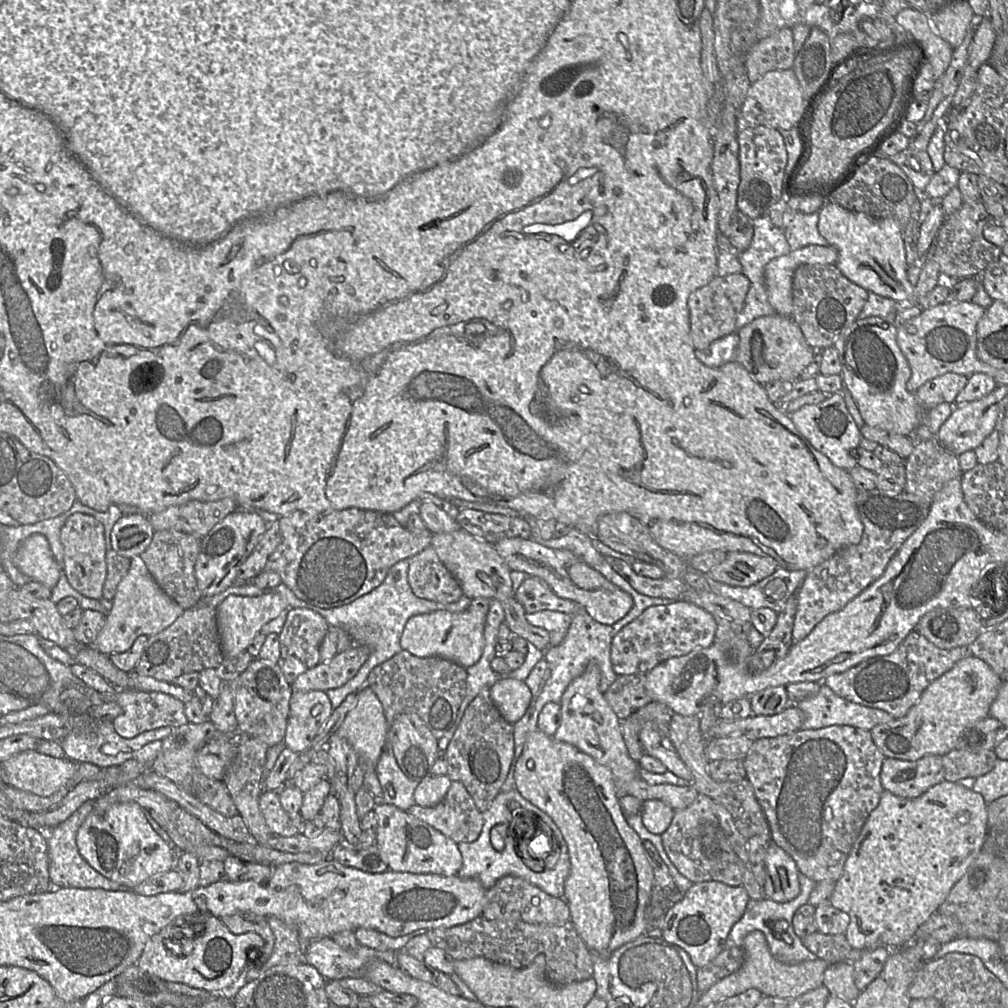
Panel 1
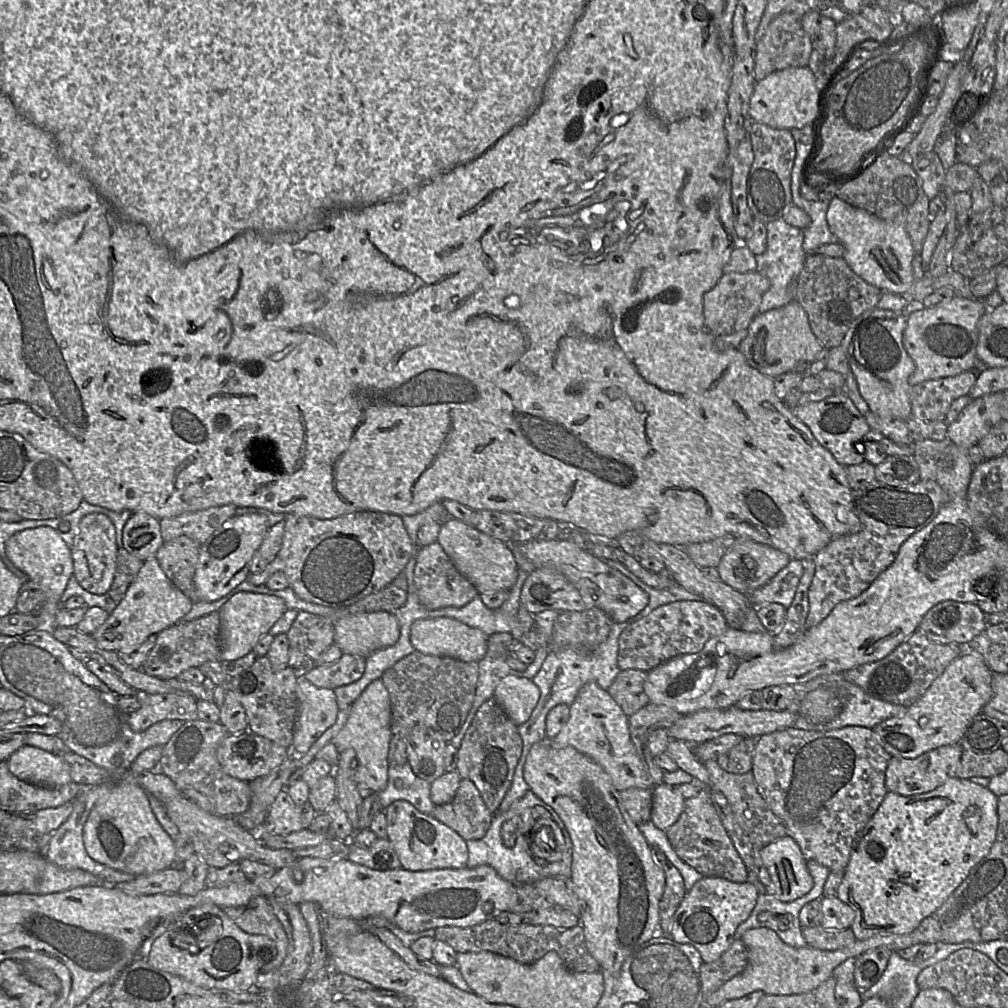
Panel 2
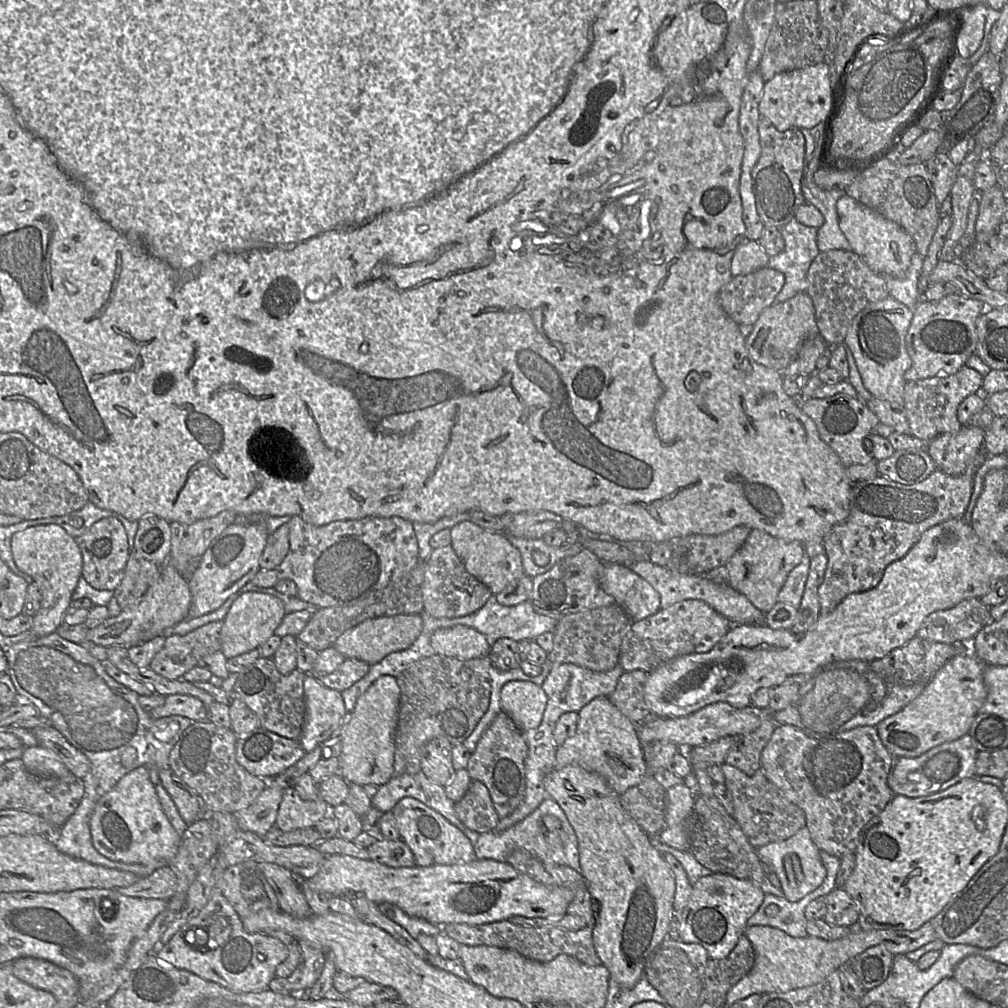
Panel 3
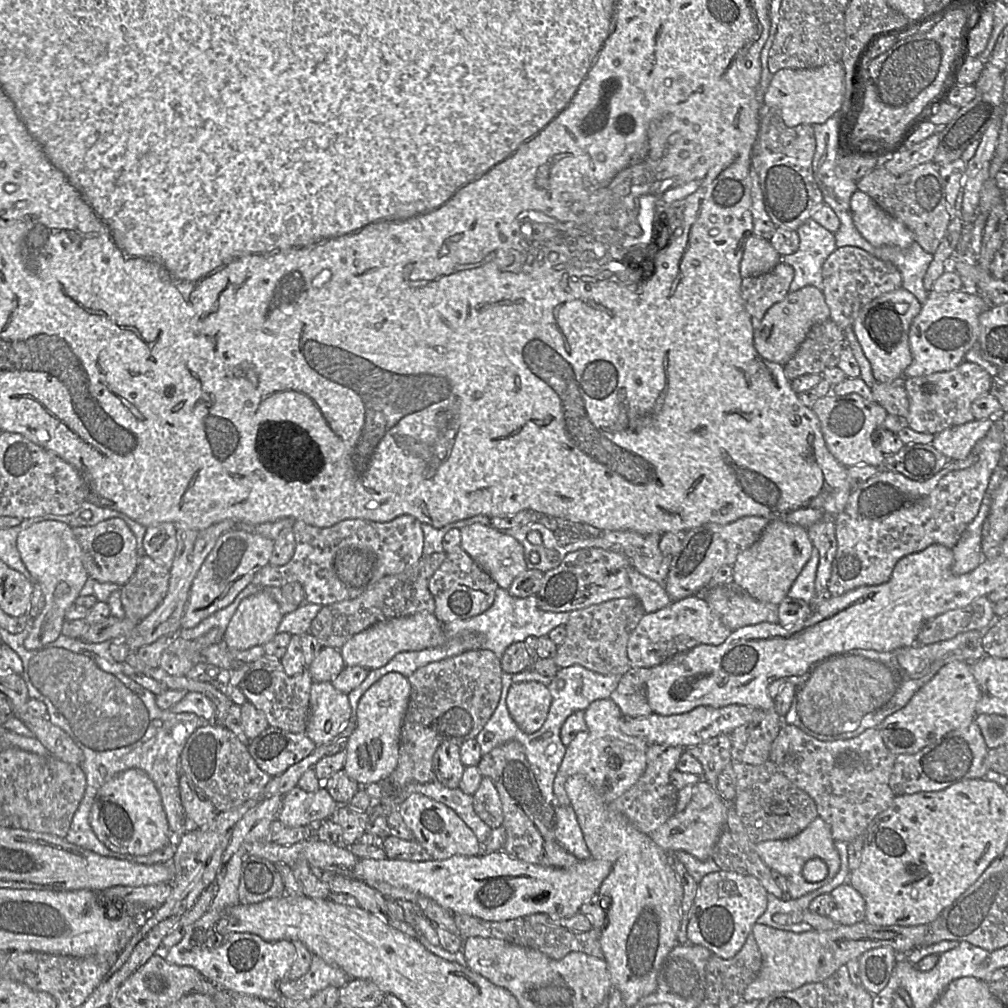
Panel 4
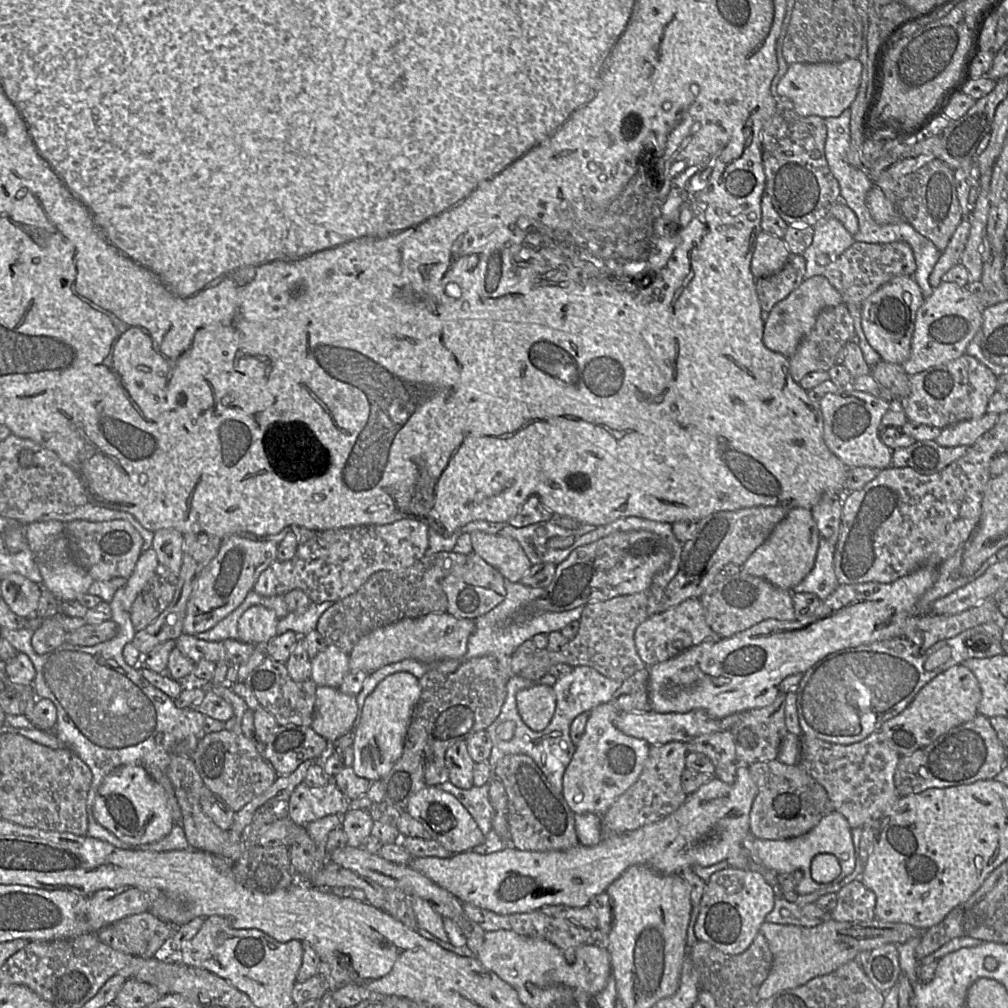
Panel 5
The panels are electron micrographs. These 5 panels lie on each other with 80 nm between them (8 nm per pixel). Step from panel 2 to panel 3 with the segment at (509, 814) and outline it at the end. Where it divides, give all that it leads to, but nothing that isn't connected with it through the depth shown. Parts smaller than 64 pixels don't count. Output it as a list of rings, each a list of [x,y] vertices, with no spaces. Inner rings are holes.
[[[546,798],[540,806],[523,821],[502,833],[494,830],[479,833],[473,843],[475,859],[494,859],[507,861],[516,849],[525,849],[544,862],[566,865],[579,871],[579,850],[576,833],[559,804],[552,798]]]

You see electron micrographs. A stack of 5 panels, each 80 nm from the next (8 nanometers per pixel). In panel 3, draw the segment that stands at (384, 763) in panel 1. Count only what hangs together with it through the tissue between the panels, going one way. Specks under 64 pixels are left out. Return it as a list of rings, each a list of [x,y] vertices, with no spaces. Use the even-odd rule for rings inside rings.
[[[424,773],[393,775],[389,781],[378,787],[372,797],[372,804],[382,813],[391,812],[404,797],[412,797],[442,814],[457,826],[474,843],[479,833],[463,826],[455,813],[455,803],[445,793],[444,786],[427,778]]]

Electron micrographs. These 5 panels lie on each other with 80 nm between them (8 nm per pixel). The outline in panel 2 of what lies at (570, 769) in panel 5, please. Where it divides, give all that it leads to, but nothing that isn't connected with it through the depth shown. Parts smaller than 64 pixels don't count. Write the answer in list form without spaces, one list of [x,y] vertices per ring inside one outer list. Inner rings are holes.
[[[588,682],[579,690],[569,708],[568,721],[559,733],[549,740],[553,748],[571,746],[590,757],[606,771],[618,791],[656,786],[631,741],[628,716],[624,714],[608,691],[600,688],[595,682]]]

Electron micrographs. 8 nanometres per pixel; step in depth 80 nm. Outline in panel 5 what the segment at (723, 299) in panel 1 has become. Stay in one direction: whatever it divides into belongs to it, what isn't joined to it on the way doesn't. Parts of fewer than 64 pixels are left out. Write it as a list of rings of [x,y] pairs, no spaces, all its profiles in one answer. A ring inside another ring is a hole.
[[[802,254],[792,255],[776,274],[756,279],[756,292],[762,309],[762,318],[778,302],[786,298],[805,280],[806,261]]]

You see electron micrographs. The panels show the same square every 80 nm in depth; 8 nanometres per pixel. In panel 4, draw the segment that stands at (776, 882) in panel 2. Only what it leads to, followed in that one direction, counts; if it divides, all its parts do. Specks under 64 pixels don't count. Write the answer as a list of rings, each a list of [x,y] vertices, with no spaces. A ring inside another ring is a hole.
[[[817,817],[796,836],[784,840],[770,840],[756,844],[756,851],[771,871],[777,871],[787,879],[787,893],[792,899],[798,899],[829,883],[840,868],[840,855],[831,834],[830,826]],[[813,858],[822,859],[828,866],[827,877],[820,882],[808,882],[803,873],[804,865]]]

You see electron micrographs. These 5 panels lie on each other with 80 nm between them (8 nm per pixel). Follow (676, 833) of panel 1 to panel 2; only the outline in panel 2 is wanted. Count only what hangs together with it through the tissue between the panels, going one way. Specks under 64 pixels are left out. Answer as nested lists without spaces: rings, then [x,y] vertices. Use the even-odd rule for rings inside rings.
[[[702,788],[696,796],[685,800],[681,815],[666,830],[666,836],[679,858],[703,877],[719,877],[736,883],[747,881],[746,867],[712,804],[710,791]]]

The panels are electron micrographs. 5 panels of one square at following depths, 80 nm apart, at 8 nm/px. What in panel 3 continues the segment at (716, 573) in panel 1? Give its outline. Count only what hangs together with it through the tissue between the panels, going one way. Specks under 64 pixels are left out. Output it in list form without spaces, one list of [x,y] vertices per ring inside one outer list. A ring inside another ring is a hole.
[[[752,529],[742,547],[725,564],[728,584],[745,595],[758,610],[767,613],[778,602],[778,594],[789,573],[804,555],[804,544],[797,541],[786,542],[762,530]]]

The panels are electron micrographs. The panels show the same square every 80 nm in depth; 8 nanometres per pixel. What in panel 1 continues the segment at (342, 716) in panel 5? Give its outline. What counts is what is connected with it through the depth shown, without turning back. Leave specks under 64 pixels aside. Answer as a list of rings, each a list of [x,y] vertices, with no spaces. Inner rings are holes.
[[[325,691],[294,692],[284,745],[295,753],[306,750],[332,714],[331,701]]]

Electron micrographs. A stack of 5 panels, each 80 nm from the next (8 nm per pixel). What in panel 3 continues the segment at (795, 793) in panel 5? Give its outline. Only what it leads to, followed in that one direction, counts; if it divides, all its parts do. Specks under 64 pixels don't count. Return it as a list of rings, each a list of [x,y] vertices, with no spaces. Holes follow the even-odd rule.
[[[728,764],[720,765],[720,768],[724,774],[724,784],[732,795],[733,817],[755,848],[786,840],[805,827],[804,811],[790,802],[761,769],[747,774]]]

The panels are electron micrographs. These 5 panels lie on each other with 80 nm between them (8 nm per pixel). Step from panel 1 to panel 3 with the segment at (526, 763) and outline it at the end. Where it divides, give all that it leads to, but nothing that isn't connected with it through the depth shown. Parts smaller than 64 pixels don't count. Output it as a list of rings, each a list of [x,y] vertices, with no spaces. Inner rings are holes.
[[[567,765],[547,773],[544,787],[547,798],[552,798],[559,804],[577,836],[579,872],[585,879],[596,907],[596,921],[592,926],[596,953],[601,964],[609,970],[610,978],[623,988],[632,989],[654,950],[668,938],[675,919],[675,877],[662,853],[652,845],[651,836],[622,807],[619,795],[604,777],[578,765]]]

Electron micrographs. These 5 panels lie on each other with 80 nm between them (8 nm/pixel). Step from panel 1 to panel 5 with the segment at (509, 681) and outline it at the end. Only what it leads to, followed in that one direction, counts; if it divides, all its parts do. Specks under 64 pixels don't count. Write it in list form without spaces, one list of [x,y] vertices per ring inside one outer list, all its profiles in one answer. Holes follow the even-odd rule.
[[[534,685],[517,692],[516,704],[523,723],[538,732],[548,726],[554,715],[556,695],[550,686]]]

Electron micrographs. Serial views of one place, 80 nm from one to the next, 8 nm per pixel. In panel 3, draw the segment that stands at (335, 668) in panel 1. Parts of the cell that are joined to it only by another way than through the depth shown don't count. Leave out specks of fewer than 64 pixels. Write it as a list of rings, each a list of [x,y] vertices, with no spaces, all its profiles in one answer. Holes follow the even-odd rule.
[[[345,658],[343,663],[332,673],[315,675],[324,686],[342,692],[367,675],[370,665],[364,661]]]

